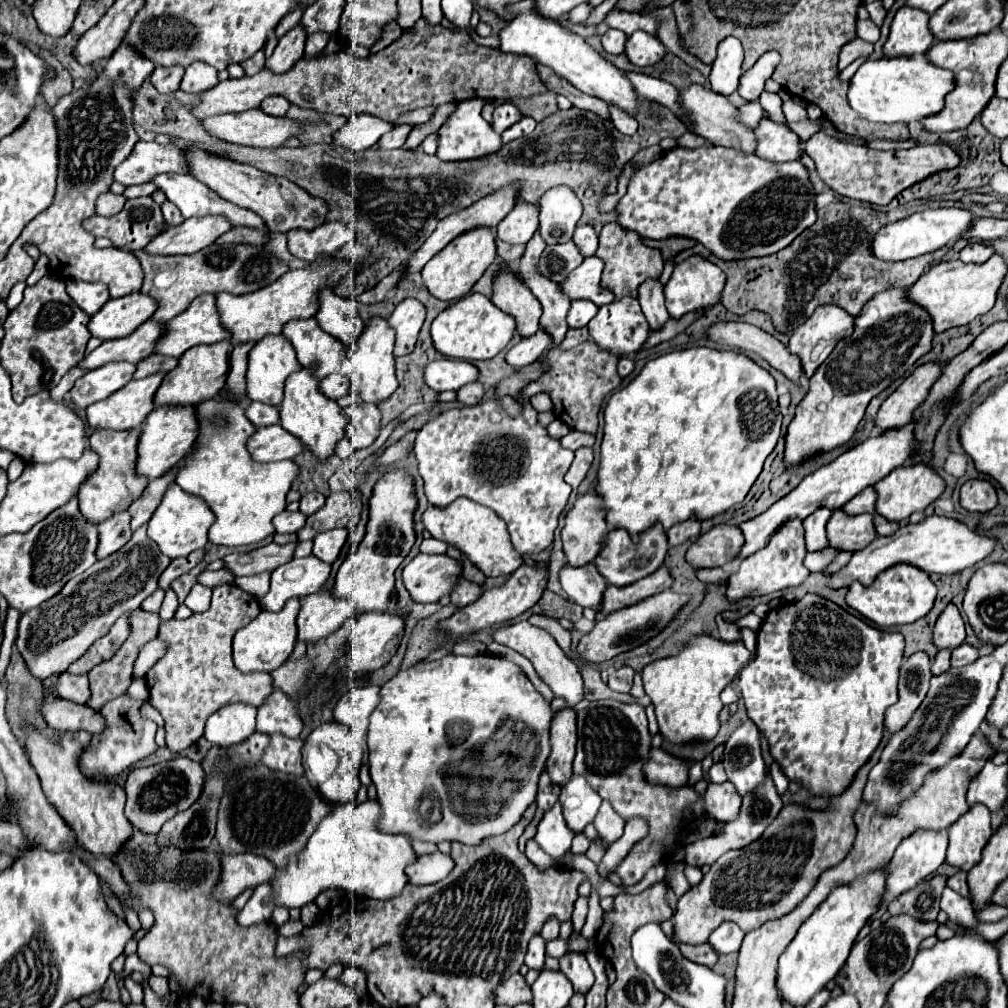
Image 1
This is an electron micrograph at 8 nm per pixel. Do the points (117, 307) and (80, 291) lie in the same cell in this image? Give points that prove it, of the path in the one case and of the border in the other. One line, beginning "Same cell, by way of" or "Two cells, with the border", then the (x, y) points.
Two cells, with the border (91, 317), (108, 300), (111, 300), (111, 298)

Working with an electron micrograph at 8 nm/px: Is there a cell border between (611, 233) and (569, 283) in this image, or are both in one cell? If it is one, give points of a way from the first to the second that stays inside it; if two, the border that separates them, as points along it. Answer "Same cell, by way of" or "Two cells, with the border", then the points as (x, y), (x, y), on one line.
Two cells, with the border (595, 255), (602, 258), (605, 264), (601, 277), (602, 286), (609, 288), (611, 291), (614, 291), (615, 299)

